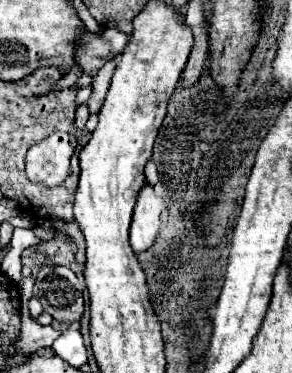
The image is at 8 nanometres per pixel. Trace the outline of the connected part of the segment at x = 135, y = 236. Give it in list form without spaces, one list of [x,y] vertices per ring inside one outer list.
[[[149,184],[143,186],[137,198],[137,206],[131,222],[131,248],[135,254],[145,252],[153,246],[155,236],[161,228],[161,212],[165,210],[165,202],[155,196]]]

